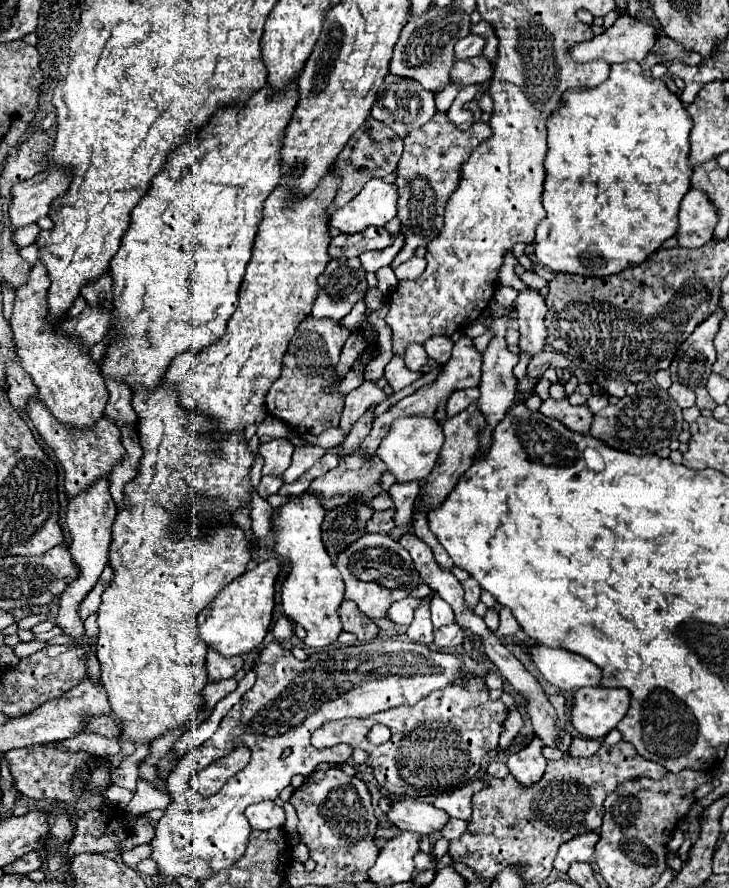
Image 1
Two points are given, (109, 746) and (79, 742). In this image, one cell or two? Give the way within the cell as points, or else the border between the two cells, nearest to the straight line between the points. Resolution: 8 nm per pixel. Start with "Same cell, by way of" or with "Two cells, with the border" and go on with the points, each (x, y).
Same cell, by way of (94, 744)

